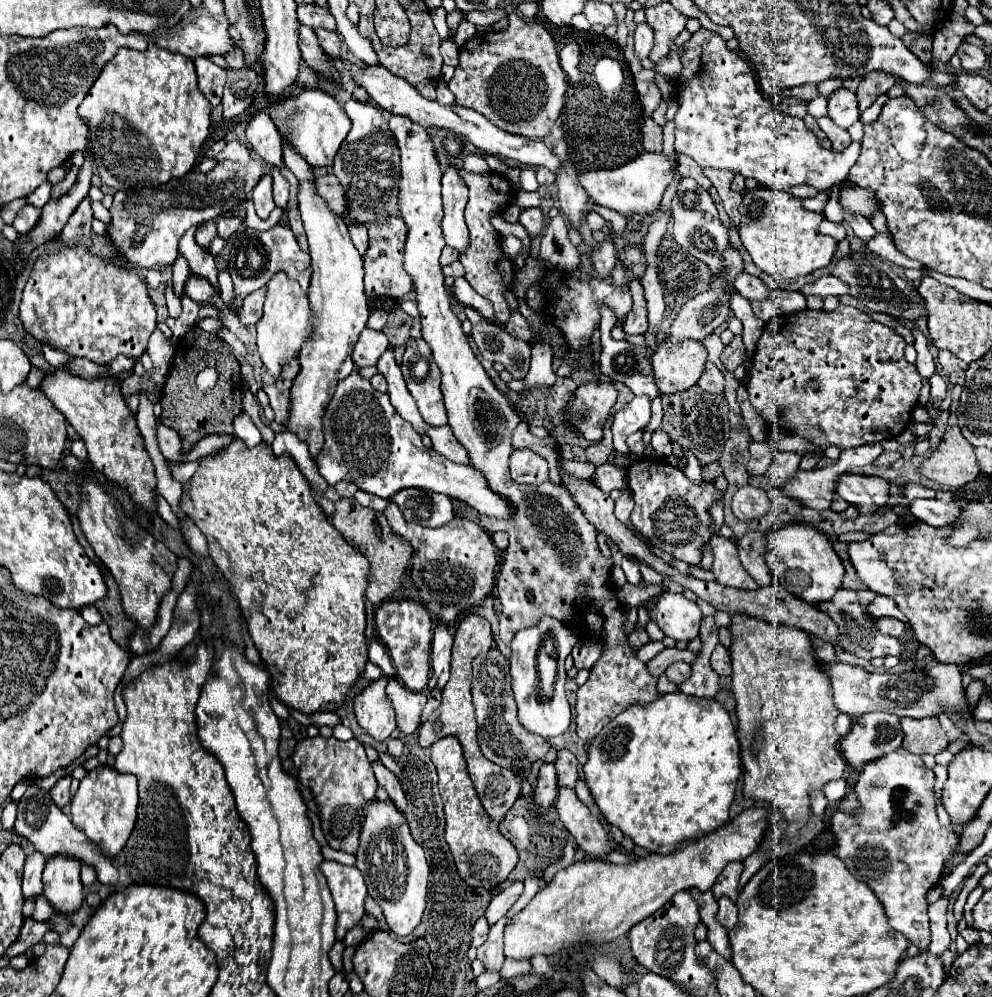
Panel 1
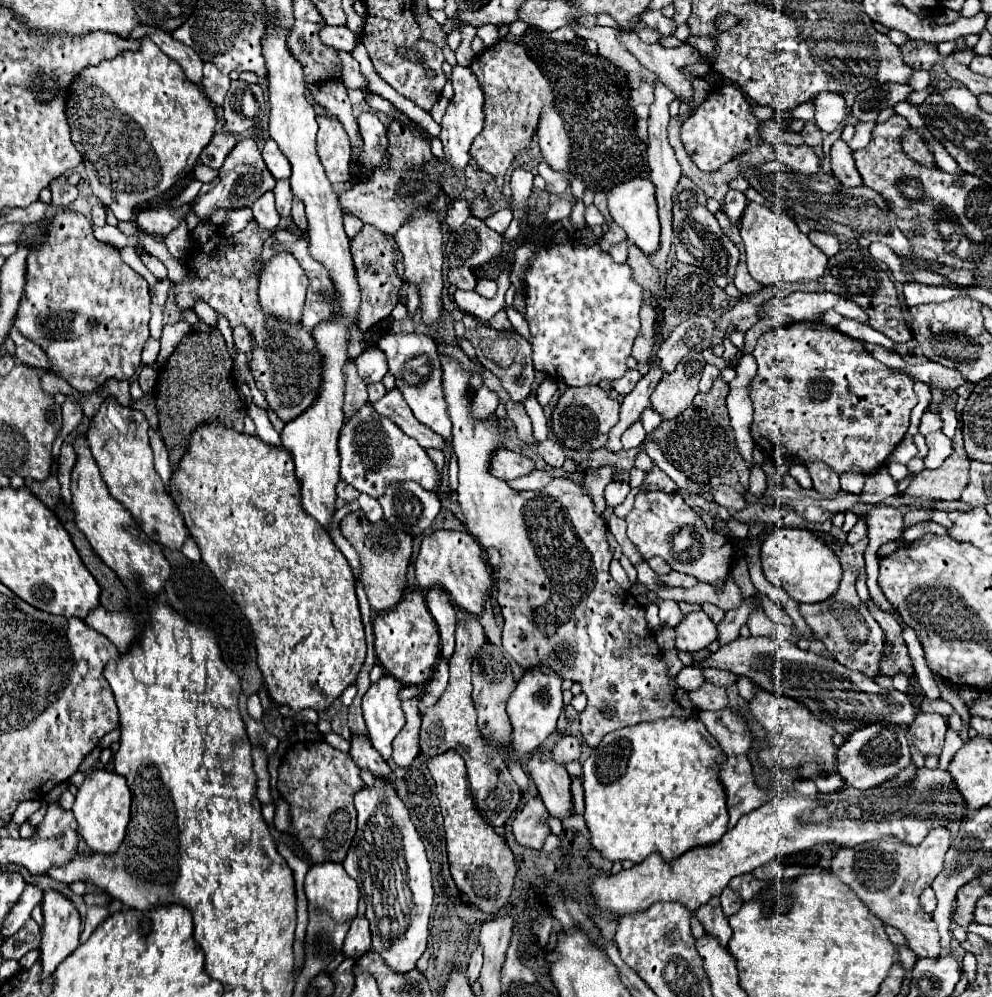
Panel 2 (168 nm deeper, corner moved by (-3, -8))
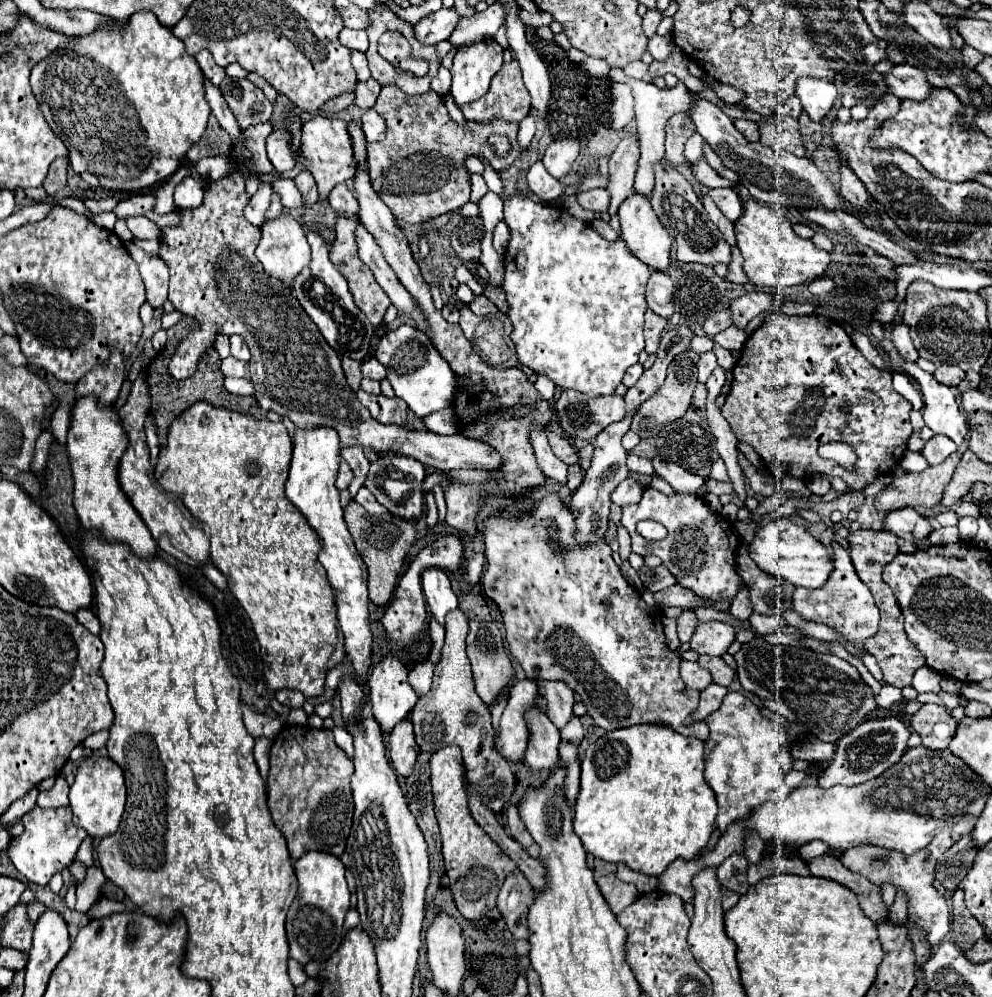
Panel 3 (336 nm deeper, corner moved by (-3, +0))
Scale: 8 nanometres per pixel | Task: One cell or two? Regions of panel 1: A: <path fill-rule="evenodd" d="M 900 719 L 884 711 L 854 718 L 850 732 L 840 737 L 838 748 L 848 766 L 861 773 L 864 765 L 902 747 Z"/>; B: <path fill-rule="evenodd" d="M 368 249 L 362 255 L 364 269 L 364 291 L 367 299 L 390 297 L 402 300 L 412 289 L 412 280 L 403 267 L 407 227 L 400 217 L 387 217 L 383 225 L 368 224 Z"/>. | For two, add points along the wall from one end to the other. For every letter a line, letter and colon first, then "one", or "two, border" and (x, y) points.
A: one
B: one

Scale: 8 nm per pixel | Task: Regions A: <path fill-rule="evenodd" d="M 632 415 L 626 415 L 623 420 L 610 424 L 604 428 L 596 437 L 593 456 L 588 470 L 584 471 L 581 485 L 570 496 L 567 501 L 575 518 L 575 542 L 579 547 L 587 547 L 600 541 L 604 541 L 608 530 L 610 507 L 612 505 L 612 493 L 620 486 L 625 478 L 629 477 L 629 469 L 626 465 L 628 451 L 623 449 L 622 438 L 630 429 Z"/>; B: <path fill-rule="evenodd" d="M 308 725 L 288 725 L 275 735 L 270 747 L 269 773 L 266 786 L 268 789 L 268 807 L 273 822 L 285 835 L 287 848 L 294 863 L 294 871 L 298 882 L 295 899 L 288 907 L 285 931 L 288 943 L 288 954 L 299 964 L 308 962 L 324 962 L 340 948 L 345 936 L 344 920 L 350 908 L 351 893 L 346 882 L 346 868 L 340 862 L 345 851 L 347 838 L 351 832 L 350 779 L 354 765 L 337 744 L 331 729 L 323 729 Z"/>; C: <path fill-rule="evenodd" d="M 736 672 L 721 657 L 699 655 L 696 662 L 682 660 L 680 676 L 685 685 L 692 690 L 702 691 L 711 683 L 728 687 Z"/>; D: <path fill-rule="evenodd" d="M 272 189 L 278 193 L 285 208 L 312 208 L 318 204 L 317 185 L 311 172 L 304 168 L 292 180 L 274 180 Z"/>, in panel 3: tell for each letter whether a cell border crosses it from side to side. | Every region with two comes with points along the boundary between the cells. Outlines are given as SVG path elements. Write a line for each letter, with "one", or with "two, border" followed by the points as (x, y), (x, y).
A: one
B: two, border (339, 857), (331, 853), (309, 850), (293, 862)
C: two, border (696, 662), (710, 674), (713, 682)
D: two, border (293, 179), (292, 182), (302, 195), (305, 205)

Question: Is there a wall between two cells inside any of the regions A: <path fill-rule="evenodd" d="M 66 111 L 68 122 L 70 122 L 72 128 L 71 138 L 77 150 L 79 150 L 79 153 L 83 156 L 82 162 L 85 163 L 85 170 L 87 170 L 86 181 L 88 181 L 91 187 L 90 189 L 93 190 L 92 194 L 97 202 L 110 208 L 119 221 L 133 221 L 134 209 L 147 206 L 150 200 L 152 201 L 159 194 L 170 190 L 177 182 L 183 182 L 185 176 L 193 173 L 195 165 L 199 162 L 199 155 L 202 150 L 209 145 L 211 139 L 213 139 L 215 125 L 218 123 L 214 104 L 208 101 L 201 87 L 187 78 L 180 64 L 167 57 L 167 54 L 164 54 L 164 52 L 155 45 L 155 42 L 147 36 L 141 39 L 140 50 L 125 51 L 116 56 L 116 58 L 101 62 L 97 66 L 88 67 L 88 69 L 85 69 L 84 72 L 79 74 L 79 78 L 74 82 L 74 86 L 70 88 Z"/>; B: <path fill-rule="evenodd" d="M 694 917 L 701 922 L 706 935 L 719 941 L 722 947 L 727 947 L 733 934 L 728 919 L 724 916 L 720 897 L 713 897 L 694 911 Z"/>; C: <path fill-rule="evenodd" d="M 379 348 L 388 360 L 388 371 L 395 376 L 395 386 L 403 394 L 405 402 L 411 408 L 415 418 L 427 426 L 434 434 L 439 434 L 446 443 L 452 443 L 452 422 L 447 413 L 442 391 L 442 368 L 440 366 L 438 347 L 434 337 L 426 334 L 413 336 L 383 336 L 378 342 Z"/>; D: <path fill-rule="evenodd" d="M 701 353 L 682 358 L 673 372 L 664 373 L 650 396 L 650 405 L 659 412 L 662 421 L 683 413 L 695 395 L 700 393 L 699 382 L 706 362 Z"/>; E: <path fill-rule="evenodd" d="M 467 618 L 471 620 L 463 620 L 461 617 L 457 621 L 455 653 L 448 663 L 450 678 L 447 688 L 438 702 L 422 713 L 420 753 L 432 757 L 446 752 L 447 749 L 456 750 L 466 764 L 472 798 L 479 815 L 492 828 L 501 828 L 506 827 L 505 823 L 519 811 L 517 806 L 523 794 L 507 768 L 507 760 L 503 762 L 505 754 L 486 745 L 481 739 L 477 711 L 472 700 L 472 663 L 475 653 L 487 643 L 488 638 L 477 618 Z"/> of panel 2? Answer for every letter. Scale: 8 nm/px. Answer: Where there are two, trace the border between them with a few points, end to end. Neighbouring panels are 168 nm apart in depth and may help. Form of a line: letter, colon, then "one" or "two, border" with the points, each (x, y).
A: one
B: one
C: one
D: one
E: one

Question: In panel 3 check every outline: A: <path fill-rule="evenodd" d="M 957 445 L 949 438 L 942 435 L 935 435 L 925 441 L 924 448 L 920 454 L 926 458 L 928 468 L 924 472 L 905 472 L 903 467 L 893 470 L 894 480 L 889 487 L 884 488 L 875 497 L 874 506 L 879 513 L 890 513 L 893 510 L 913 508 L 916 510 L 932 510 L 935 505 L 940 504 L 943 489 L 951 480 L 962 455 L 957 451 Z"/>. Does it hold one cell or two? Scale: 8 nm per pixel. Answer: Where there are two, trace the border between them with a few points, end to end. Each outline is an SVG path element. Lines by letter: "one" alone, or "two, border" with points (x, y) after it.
A: two, border (956, 451), (939, 463), (928, 467)

